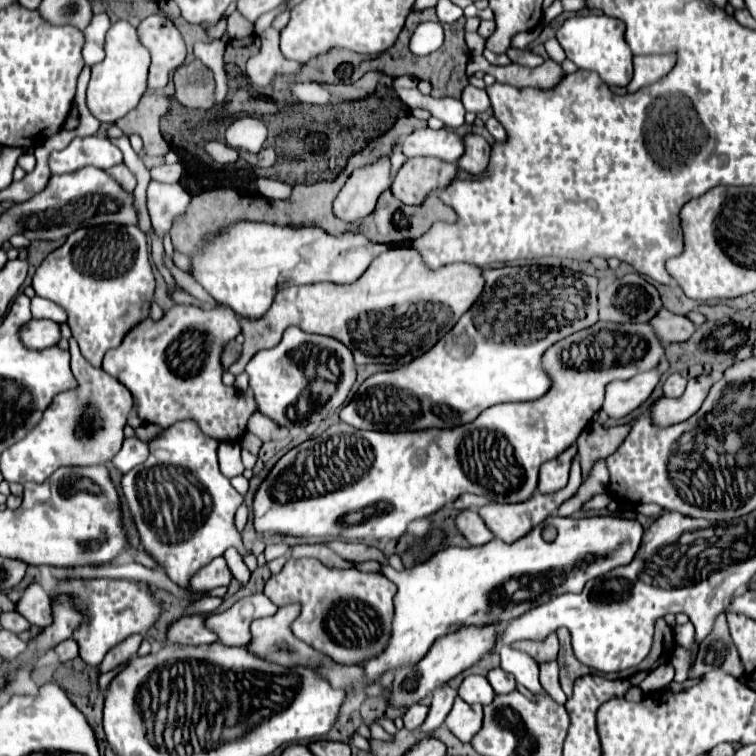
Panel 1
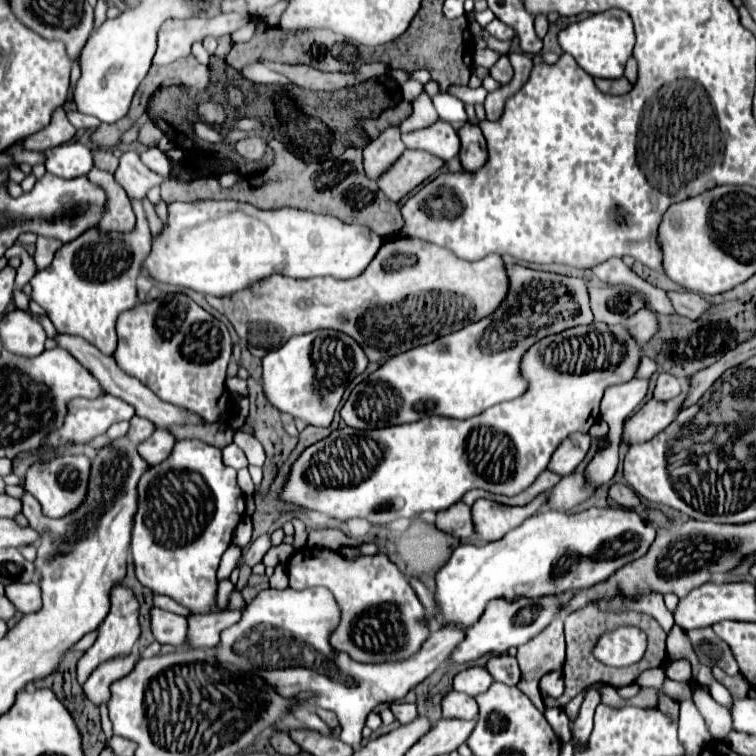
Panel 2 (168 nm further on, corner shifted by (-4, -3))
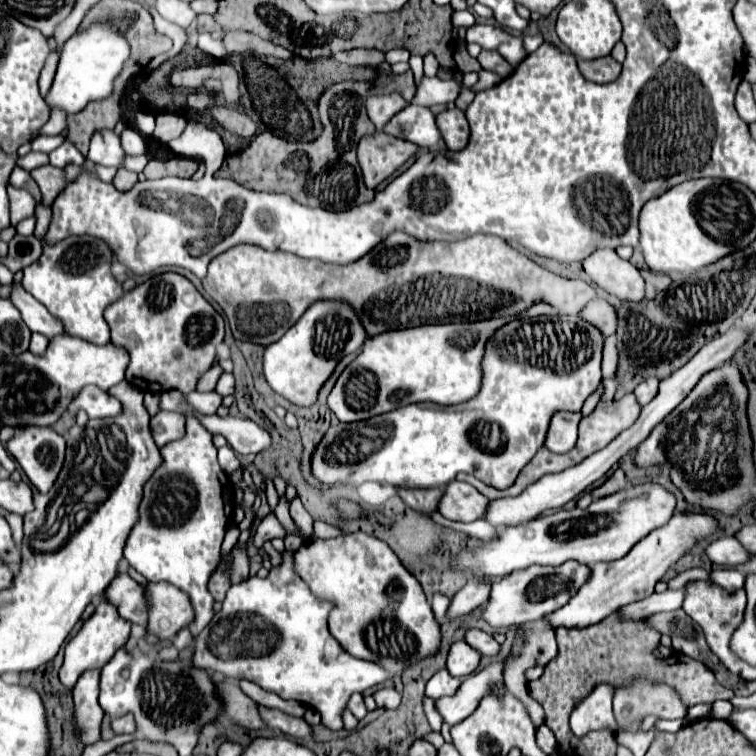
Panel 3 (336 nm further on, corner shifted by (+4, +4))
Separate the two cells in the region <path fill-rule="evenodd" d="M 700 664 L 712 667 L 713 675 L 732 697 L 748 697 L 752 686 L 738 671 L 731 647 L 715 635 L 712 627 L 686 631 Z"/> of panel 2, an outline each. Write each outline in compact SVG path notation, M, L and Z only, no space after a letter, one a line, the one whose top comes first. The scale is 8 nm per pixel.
M712 627L686 631L686 634L691 639L700 664L707 667L717 666L729 676L739 673L731 647L715 635Z
M712 666L712 672L715 679L732 694L732 697L748 697L749 689L752 688L752 686L741 673L735 676L729 676L717 666Z

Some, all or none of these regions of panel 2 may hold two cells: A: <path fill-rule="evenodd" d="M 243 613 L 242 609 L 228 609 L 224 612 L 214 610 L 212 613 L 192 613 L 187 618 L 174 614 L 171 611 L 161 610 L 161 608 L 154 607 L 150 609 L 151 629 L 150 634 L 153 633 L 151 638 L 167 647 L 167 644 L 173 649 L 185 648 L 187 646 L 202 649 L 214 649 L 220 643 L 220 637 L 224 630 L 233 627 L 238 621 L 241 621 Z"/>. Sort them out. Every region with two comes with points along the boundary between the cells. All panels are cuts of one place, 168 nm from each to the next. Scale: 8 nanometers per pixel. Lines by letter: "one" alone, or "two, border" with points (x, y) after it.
A: two, border (187, 618), (187, 632), (188, 645)

